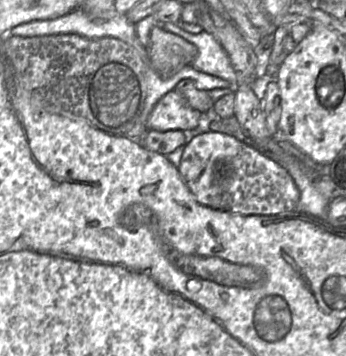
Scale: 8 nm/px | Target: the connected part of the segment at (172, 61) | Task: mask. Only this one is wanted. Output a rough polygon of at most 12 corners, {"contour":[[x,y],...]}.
{"contour":[[159,27],[147,51],[163,78],[191,65],[193,44]]}

